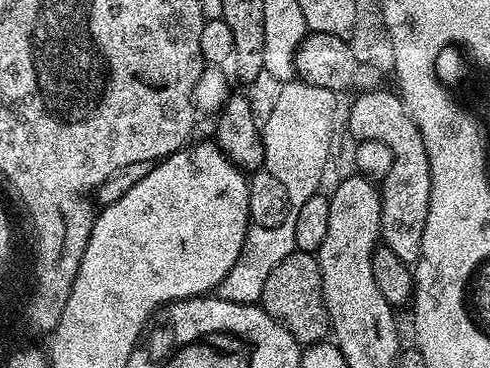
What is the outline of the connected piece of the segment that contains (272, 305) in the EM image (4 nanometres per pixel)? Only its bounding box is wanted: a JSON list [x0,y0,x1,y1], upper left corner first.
[260,251,331,346]

